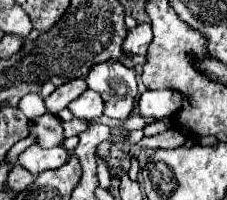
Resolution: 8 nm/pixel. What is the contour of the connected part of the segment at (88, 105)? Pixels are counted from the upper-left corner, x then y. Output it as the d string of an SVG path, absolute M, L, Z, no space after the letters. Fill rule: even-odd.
M85 90L79 98L75 98L69 106L71 114L75 118L83 118L83 120L93 120L93 118L99 118L103 116L103 100L97 92L93 90Z

